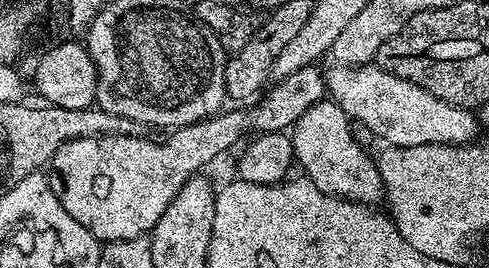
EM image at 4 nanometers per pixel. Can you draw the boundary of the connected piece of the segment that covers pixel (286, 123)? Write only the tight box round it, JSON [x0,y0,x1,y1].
[48,64,327,242]

